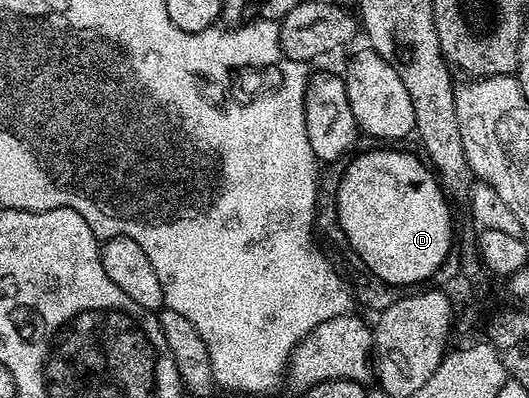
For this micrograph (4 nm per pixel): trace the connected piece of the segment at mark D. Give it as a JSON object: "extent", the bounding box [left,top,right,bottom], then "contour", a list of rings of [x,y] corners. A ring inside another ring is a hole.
{"extent":[336,150,452,288],"contour":[[[368,150],[365,152],[365,154],[360,154],[357,156],[356,159],[353,160],[352,163],[349,164],[348,167],[344,170],[344,175],[340,178],[340,187],[336,190],[336,214],[338,217],[340,217],[340,226],[342,229],[344,229],[344,234],[346,237],[348,237],[348,242],[350,245],[352,245],[352,250],[354,253],[357,254],[358,257],[361,258],[362,261],[365,262],[366,265],[369,266],[370,269],[373,270],[374,273],[377,274],[378,277],[381,278],[384,282],[389,282],[392,286],[408,286],[404,288],[412,288],[415,286],[412,286],[415,284],[415,282],[424,282],[427,280],[428,277],[431,276],[432,273],[435,272],[436,269],[439,268],[440,265],[443,264],[444,261],[448,258],[448,253],[452,250],[452,214],[450,211],[448,211],[448,202],[449,199],[446,197],[445,191],[442,189],[441,183],[438,181],[437,175],[433,173],[431,169],[423,161],[422,163],[419,162],[418,159],[415,158],[412,154],[407,154],[404,150]]]}

